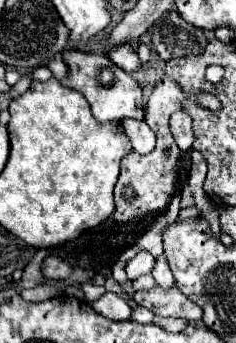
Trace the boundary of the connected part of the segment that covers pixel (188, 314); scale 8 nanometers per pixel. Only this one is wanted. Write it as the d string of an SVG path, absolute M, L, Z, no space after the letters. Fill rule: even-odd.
M155 285L149 291L137 291L133 295L137 305L147 307L155 315L163 317L183 317L187 321L199 321L203 317L203 311L199 305L189 301L175 285L173 289L161 289Z

